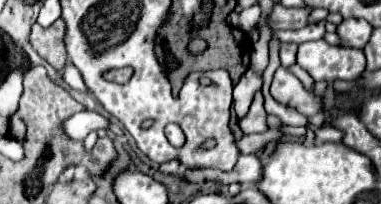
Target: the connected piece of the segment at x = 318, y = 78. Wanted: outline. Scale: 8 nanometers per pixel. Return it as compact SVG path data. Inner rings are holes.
M325 40L299 44L297 64L305 68L315 82L331 86L337 80L355 82L365 72L365 54L355 48L329 46Z

